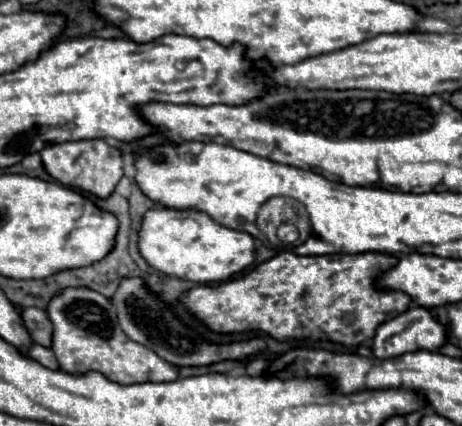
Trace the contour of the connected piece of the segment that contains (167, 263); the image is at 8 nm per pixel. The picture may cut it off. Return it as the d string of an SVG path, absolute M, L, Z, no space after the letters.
M152 208L146 212L142 228L140 228L140 254L146 258L150 266L156 270L178 276L182 280L190 282L200 282L200 284L210 284L210 282L226 282L232 276L240 274L254 262L254 238L248 232L238 232L226 226L216 224L208 214L196 212L196 210L170 210L170 208Z

